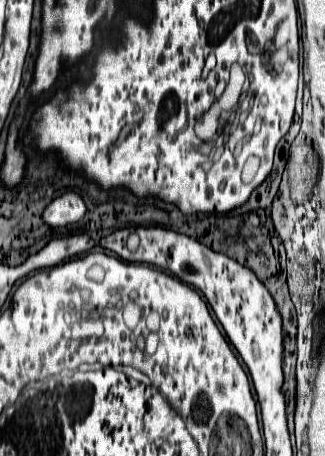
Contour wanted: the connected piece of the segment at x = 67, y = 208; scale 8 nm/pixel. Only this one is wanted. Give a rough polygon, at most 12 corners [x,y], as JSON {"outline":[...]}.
{"outline":[[65,192],[43,212],[57,228],[79,222],[85,204],[79,194]]}

